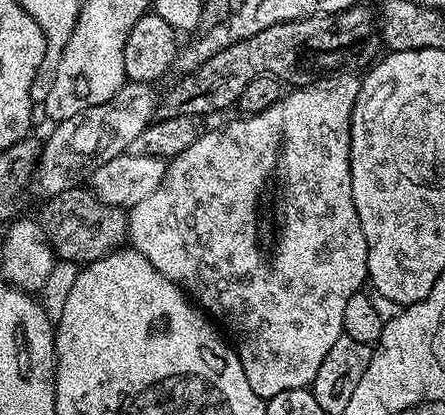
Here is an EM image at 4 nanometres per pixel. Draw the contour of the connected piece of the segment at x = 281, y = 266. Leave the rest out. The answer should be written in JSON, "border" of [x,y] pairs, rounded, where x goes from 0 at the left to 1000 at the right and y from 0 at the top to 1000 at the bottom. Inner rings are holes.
{"border":[[[791,181],[724,186],[692,205],[658,212],[647,219],[656,224],[640,222],[629,241],[618,243],[598,267],[542,280],[542,292],[521,292],[497,311],[472,313],[470,320],[452,318],[436,335],[436,345],[418,354],[418,364],[378,388],[378,410],[364,441],[355,441],[355,453],[342,467],[328,470],[319,489],[297,496],[288,513],[288,581],[294,598],[328,614],[328,624],[337,624],[337,634],[346,634],[346,643],[364,653],[364,663],[373,663],[373,672],[402,687],[416,708],[429,711],[438,733],[461,757],[483,766],[508,802],[512,790],[510,810],[539,860],[544,884],[553,894],[553,913],[562,913],[562,933],[571,933],[578,952],[596,961],[634,942],[688,937],[699,930],[703,913],[715,904],[715,884],[724,884],[724,865],[733,865],[733,846],[742,846],[742,836],[751,836],[751,827],[760,827],[760,817],[773,810],[769,759],[778,749],[778,728],[784,725],[787,711],[811,704],[827,677],[822,566],[813,566],[813,537],[804,537],[804,508],[796,508],[796,460],[787,427],[787,296],[809,217],[809,195],[782,183]],[[627,359],[629,407],[638,414],[629,427],[631,441],[638,443],[638,496],[629,504],[631,518],[638,520],[638,545],[631,547],[629,573],[620,581],[611,648],[600,648],[593,641],[593,610],[584,602],[584,542],[575,530],[584,523],[584,472],[593,465],[593,434],[609,422],[611,405],[620,398],[620,366]]]}

